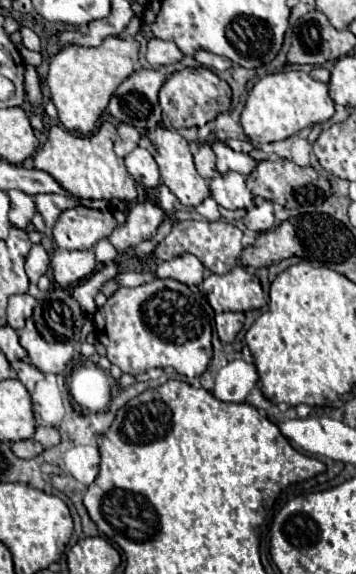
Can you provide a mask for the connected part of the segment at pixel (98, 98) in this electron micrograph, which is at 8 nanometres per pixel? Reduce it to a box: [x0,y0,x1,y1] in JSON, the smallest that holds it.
[48,37,138,135]

